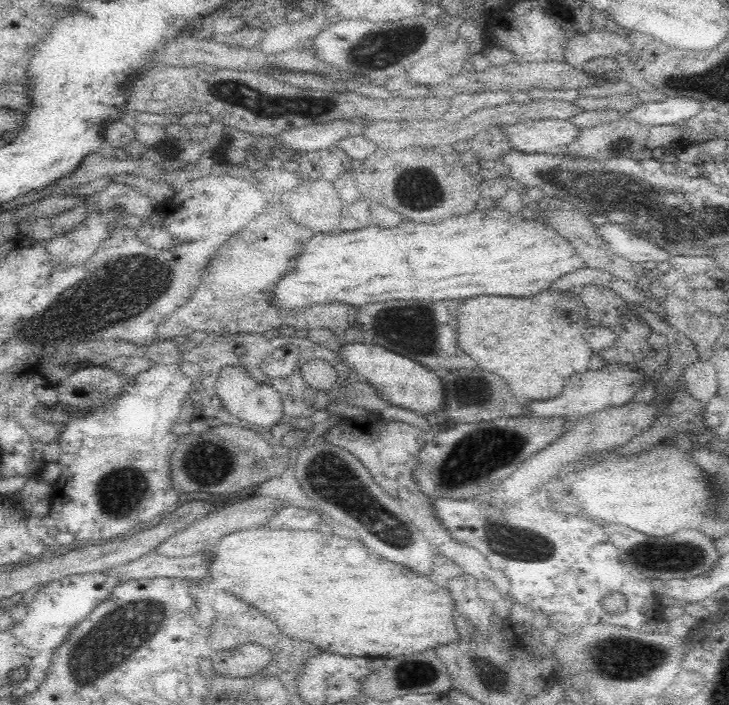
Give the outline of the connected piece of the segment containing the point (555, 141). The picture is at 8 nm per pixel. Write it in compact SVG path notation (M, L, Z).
M539 119L506 125L506 139L512 149L526 154L548 153L552 147L566 146L580 134L576 125L565 120Z

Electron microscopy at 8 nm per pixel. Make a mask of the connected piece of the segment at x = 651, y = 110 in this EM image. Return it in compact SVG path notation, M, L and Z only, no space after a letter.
M662 97L659 101L642 103L626 111L622 120L646 126L676 125L698 114L703 105L694 99Z

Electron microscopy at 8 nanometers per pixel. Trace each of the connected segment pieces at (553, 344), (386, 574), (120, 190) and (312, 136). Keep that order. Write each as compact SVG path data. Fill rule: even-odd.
M544 290L542 294L536 294L532 298L476 296L464 300L456 316L459 347L470 358L474 358L482 370L502 376L510 384L514 396L524 396L532 400L548 400L558 396L568 376L591 367L588 362L593 350L588 348L582 338L582 330L586 328L584 322L562 324L558 320L560 314L554 308L558 304L556 298L570 296Z
M266 526L240 530L218 540L220 570L234 566L234 594L268 616L284 636L314 642L342 656L404 656L452 642L458 632L452 622L454 602L446 588L400 564L386 562L358 540L324 536L316 530L270 530Z
M114 180L101 192L93 195L98 211L120 207L126 215L135 215L146 222L155 211L156 202L139 194L132 186L116 183Z
M352 118L350 122L334 120L333 122L310 124L304 128L294 128L282 132L278 142L292 150L322 150L328 149L334 142L343 140L346 136L362 135L364 128L371 121L367 118Z

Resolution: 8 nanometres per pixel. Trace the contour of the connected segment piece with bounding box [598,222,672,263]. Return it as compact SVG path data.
M604 223L604 226L598 226L598 230L610 245L612 252L631 263L666 262L672 257L670 252L652 244L640 235L626 232L620 223Z

